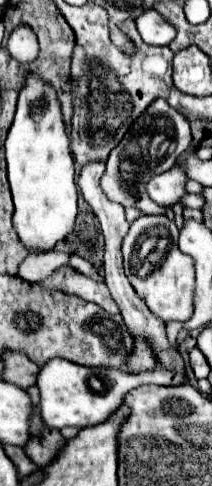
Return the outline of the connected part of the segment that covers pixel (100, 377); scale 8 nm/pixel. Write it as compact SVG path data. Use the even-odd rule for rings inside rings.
M53 358L45 366L41 366L37 374L37 388L41 394L39 400L39 414L45 426L49 428L67 428L67 426L95 426L109 418L111 412L115 412L121 404L121 396L129 392L129 388L137 388L144 384L162 386L177 386L184 383L184 377L173 371L155 369L142 371L139 374L125 374L115 372L113 368L85 368L77 364L69 364L67 360Z

